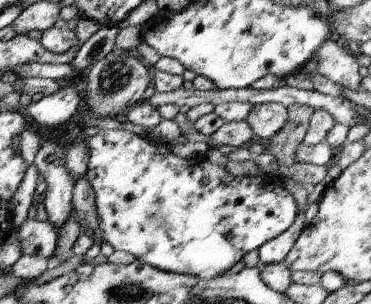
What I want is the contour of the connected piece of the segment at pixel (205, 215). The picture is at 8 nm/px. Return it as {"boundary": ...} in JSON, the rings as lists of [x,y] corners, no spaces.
{"boundary":[[[99,130],[94,136],[86,136],[84,144],[90,152],[88,158],[86,179],[92,186],[94,196],[94,206],[96,206],[96,216],[98,216],[98,228],[100,228],[101,238],[104,243],[110,244],[114,251],[124,251],[133,254],[136,259],[143,264],[151,265],[163,272],[179,273],[191,275],[200,280],[210,280],[216,276],[224,275],[237,262],[243,260],[244,256],[256,248],[260,248],[262,244],[274,240],[276,236],[280,236],[282,232],[286,232],[296,221],[298,213],[298,204],[294,196],[286,190],[284,186],[285,179],[281,177],[269,178],[265,174],[262,176],[233,176],[224,166],[212,164],[206,157],[201,158],[181,158],[176,156],[170,145],[155,142],[152,144],[144,137],[136,135],[125,130]]]}

